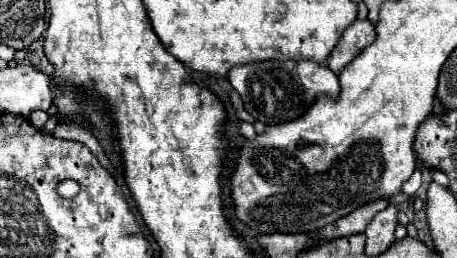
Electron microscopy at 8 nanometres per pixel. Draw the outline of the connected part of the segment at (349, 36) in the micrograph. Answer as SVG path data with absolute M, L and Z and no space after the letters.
M356 19L340 37L338 45L332 51L332 57L328 59L328 67L334 73L340 73L350 61L354 61L358 57L360 51L364 51L368 45L372 45L376 39L376 31L374 25L366 19L360 21Z

